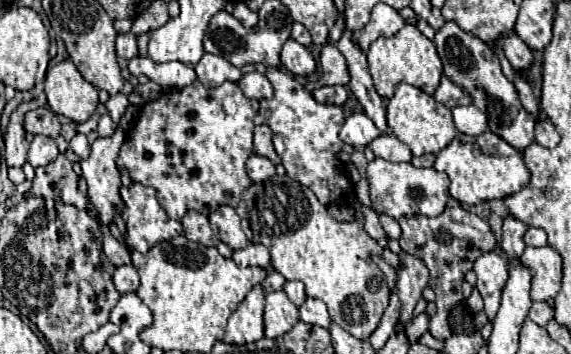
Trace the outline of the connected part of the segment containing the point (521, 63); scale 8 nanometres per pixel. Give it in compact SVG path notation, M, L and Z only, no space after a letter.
M511 31L509 35L499 37L499 45L505 51L505 55L507 55L507 59L509 59L509 63L513 67L517 67L517 69L529 69L533 65L533 53L531 53L531 49L523 43L523 39L515 31Z

